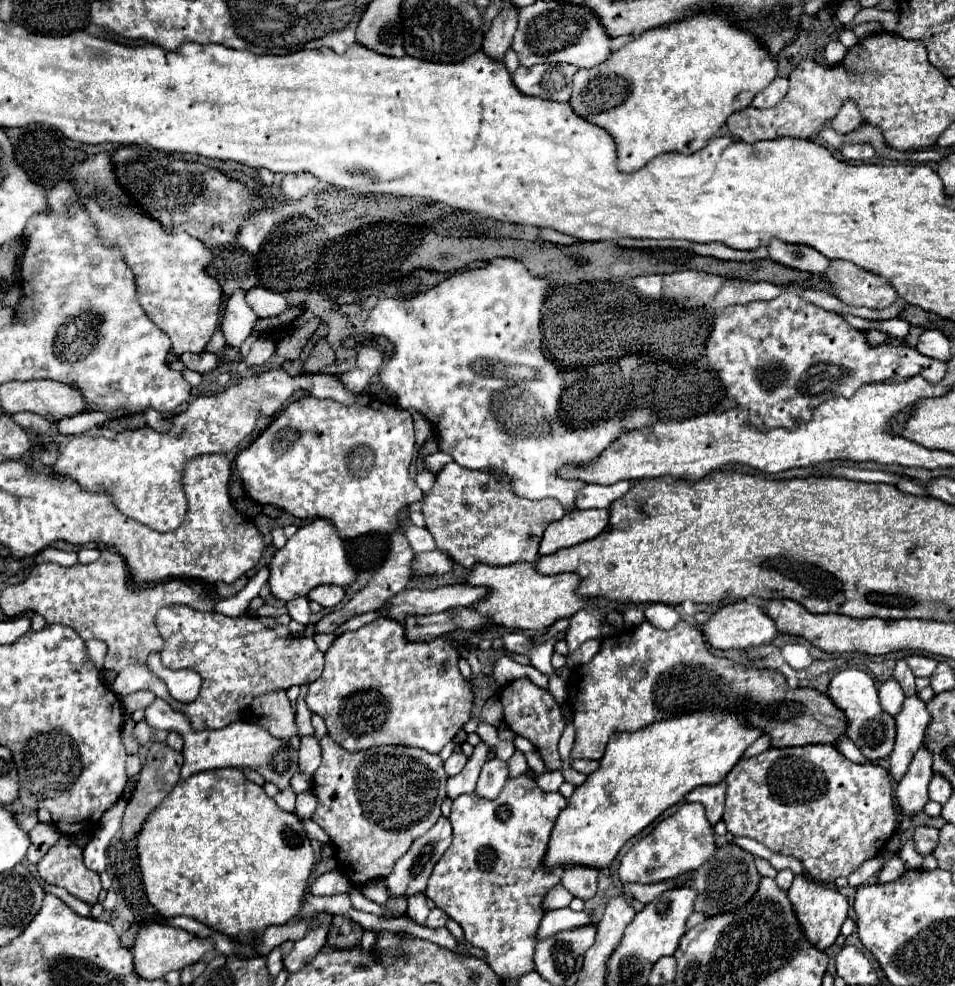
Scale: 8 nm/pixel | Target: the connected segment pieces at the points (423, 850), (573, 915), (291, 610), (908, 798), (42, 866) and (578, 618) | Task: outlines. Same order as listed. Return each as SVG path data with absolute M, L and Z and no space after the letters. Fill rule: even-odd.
M440 816L438 822L420 838L414 840L410 850L396 862L390 876L386 876L388 890L392 896L412 896L426 890L426 880L440 860L440 856L448 850L452 842L450 820Z
M562 908L562 910L548 910L540 922L538 928L538 940L542 940L544 936L552 936L556 932L568 930L568 928L578 928L578 926L586 926L590 924L590 916L586 912L572 912L570 908Z
M300 596L300 598L294 598L294 600L286 602L286 608L288 608L288 616L292 620L296 620L298 624L308 624L310 618L312 618L312 612L308 608L308 598L306 596Z
M922 744L908 770L896 786L896 800L906 816L914 816L928 802L928 782L932 778L932 752Z
M60 834L58 842L38 864L40 880L60 886L86 904L96 904L102 890L96 872L88 870L82 860L82 848L74 846L68 836Z
M580 610L570 618L568 628L568 654L576 652L582 642L590 638L600 638L600 620L608 610Z

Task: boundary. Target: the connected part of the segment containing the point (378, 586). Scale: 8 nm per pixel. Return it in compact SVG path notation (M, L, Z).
M394 532L394 534L390 536L390 554L388 554L386 562L382 564L382 568L376 572L376 576L374 576L374 578L368 582L368 586L366 586L364 590L360 590L350 602L346 602L344 606L340 606L340 608L334 610L334 612L324 614L324 616L316 622L316 632L336 632L336 628L338 628L340 624L344 624L348 618L358 616L358 614L366 614L366 612L372 612L372 610L380 610L380 608L386 604L388 598L396 596L398 592L402 592L402 590L406 588L406 582L408 582L408 578L410 578L410 562L412 562L412 558L414 558L414 554L412 554L412 550L410 550L410 546L408 546L404 534L402 534L402 532Z

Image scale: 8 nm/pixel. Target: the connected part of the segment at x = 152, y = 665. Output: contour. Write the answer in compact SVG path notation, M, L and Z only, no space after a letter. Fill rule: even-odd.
M150 652L148 667L153 674L166 682L168 692L174 700L192 702L198 696L202 680L194 670L168 670L162 666L160 655L156 652Z

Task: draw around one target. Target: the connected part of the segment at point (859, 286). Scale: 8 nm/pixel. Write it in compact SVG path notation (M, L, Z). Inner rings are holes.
M844 260L830 262L824 280L830 284L828 292L846 306L884 310L898 298L896 290L888 284L888 280L856 268L852 262Z

